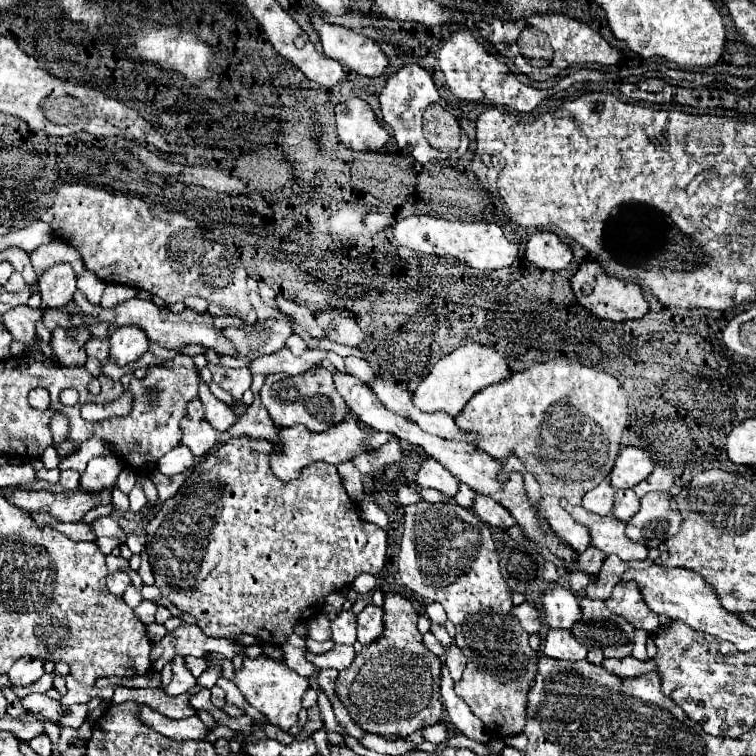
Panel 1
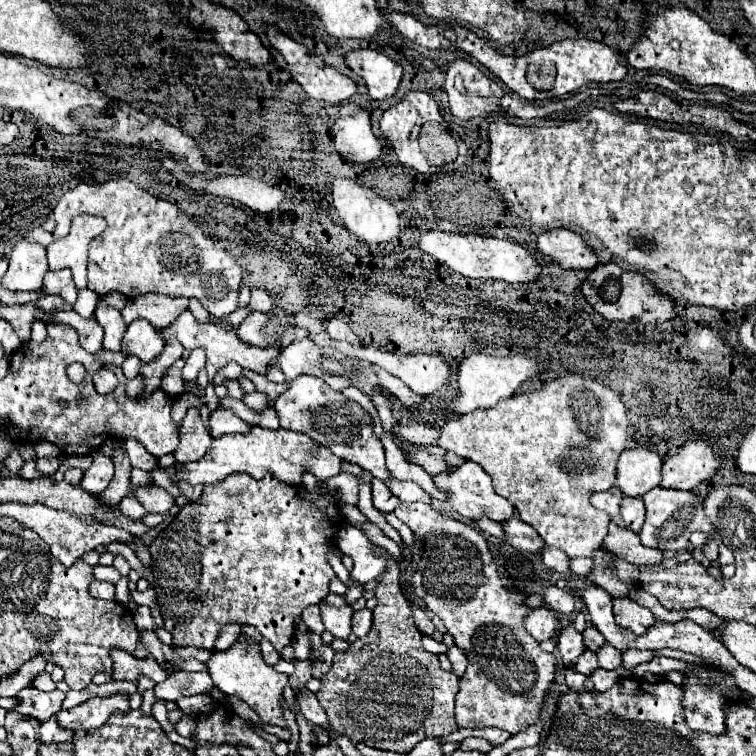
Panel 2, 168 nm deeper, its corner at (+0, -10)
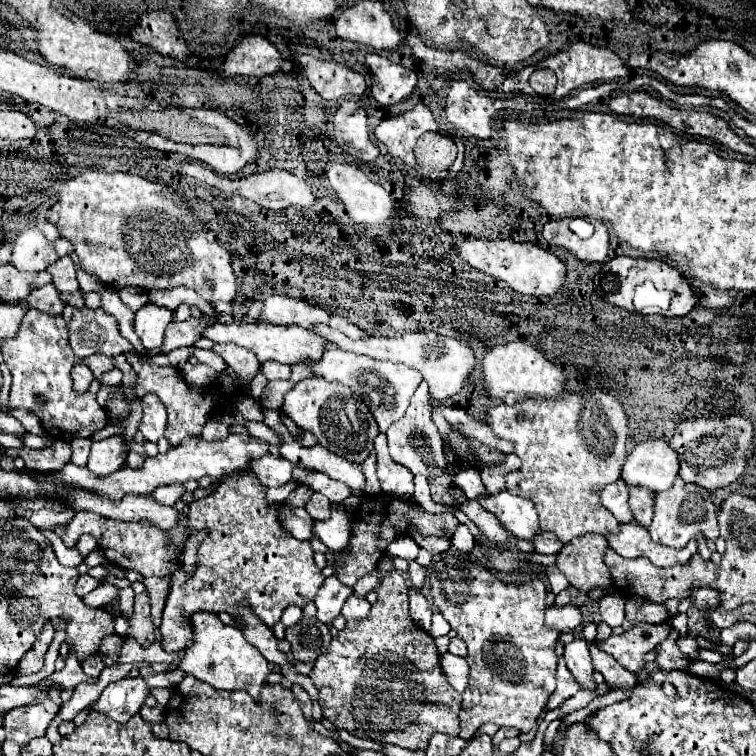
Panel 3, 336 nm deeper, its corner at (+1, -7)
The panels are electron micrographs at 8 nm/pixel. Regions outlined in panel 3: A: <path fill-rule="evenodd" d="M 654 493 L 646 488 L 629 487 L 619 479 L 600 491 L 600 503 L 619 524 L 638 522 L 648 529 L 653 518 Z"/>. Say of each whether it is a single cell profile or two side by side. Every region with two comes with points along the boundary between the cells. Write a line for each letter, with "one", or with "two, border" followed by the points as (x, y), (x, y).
A: two, border (629, 487), (627, 502), (633, 520)

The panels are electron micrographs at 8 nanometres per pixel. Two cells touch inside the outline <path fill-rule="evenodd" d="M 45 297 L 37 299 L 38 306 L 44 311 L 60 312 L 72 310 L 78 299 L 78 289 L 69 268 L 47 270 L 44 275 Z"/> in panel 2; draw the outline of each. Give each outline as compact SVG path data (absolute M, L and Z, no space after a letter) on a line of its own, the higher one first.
M69 268L47 270L47 274L44 275L44 287L47 294L57 294L70 305L76 303L78 299L78 289Z
M57 294L53 295L45 295L45 297L41 297L36 300L38 306L41 306L44 311L50 312L60 312L60 311L69 311L72 310L73 305L67 303L65 299L60 297Z

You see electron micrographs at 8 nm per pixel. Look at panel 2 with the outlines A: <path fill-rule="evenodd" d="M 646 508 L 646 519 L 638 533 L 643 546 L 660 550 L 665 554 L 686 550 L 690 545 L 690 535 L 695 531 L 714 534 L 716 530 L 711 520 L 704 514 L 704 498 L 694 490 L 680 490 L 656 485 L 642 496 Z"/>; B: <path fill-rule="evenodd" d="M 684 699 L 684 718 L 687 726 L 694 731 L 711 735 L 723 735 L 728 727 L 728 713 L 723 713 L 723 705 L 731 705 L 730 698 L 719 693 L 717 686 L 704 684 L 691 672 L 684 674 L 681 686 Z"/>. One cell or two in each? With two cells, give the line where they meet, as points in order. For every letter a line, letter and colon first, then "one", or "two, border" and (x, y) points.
A: one
B: one

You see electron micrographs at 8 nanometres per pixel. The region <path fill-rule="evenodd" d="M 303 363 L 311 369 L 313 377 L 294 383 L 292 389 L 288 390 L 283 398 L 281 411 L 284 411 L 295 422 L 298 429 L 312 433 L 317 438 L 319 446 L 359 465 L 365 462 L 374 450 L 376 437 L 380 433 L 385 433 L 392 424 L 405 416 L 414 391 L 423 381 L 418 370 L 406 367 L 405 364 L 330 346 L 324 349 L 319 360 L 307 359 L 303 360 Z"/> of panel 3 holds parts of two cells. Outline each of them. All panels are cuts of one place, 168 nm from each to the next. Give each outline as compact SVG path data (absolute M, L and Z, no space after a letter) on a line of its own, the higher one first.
M330 346L324 349L319 360L307 359L303 360L303 363L311 369L313 377L321 377L328 381L343 384L351 388L351 392L354 392L355 395L364 399L366 406L372 411L381 433L385 433L392 424L405 416L414 391L423 381L418 370L406 367L405 364L377 359L360 353L356 354Z
M321 377L294 383L283 398L281 411L295 422L298 429L312 433L319 446L359 465L368 459L374 450L375 439L381 433L364 399L351 392L351 388Z

